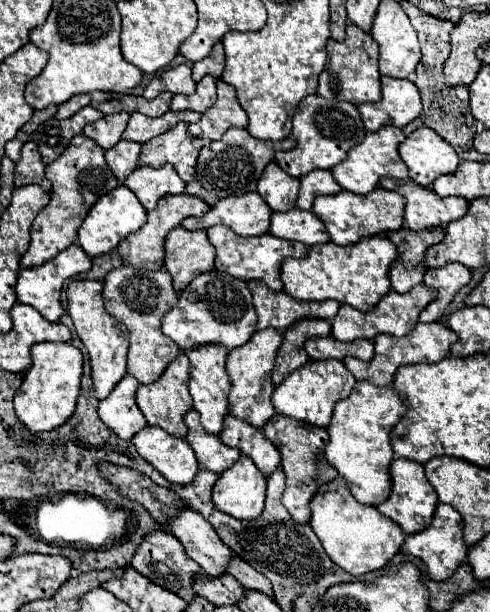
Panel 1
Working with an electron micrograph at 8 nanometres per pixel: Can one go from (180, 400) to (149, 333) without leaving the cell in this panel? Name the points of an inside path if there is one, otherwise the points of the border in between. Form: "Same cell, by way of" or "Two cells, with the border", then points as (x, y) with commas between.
Two cells, with the border (139, 385), (151, 384), (160, 378), (166, 366), (176, 360), (181, 351)

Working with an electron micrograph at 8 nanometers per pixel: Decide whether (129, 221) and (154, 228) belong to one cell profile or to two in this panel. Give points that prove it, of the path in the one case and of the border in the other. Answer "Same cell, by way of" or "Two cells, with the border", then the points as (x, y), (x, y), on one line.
Two cells, with the border (117, 248), (122, 240), (125, 240), (130, 234), (137, 232), (137, 229), (142, 228), (146, 224), (147, 211)

